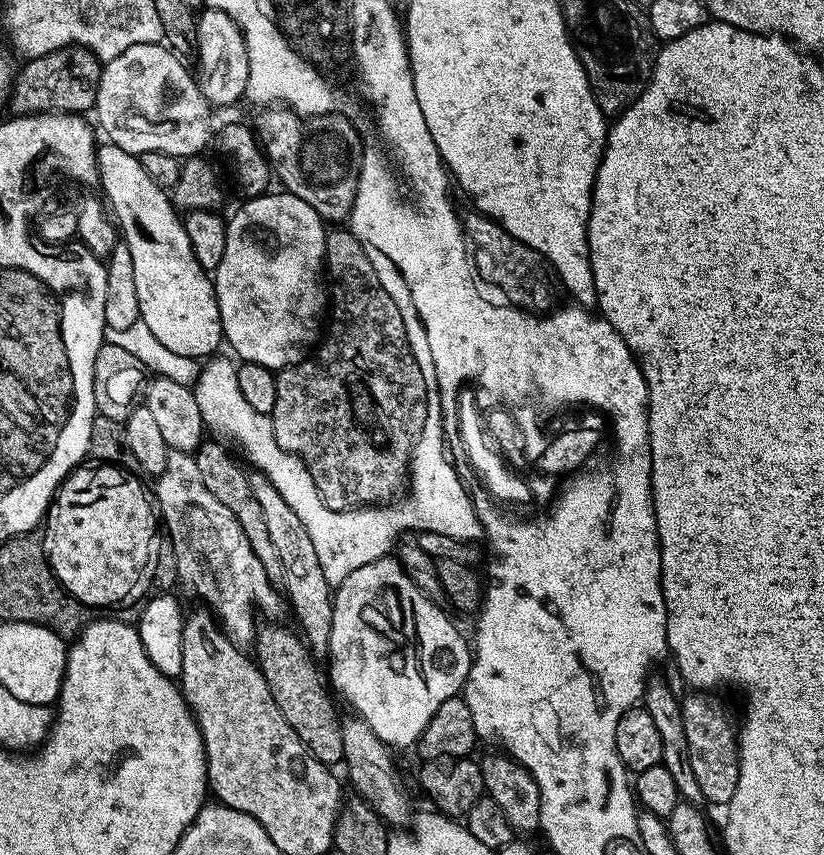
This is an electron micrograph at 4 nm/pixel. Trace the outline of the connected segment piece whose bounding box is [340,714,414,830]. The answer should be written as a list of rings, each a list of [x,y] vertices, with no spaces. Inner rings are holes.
[[[352,714],[341,719],[342,726],[342,761],[343,767],[348,767],[348,780],[352,783],[352,788],[357,797],[365,800],[372,809],[377,812],[385,825],[393,829],[400,830],[411,821],[414,815],[414,807],[408,801],[408,792],[400,782],[400,776],[396,773],[396,764],[392,761],[393,753],[387,744],[378,738],[366,726],[366,722],[359,716]],[[392,755],[392,756],[391,756]],[[393,824],[393,825],[392,825]]]

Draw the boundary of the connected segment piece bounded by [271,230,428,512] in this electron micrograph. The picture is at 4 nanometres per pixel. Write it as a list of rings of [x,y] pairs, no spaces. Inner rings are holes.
[[[350,230],[344,232],[329,231],[324,237],[324,266],[327,279],[330,281],[330,300],[336,303],[336,313],[331,313],[326,335],[319,341],[318,347],[302,362],[292,364],[276,372],[278,399],[274,402],[272,425],[274,438],[282,450],[298,457],[310,470],[310,478],[314,478],[314,486],[323,499],[326,507],[335,512],[347,512],[349,508],[362,508],[373,502],[384,502],[387,496],[392,496],[400,487],[410,480],[410,461],[412,448],[417,438],[422,434],[422,426],[428,413],[428,395],[426,394],[426,378],[422,378],[422,370],[418,370],[418,362],[410,350],[410,342],[406,338],[406,326],[402,322],[402,314],[398,306],[394,306],[394,298],[386,294],[382,282],[378,282],[378,274],[374,274],[374,266],[370,266],[370,258],[366,258],[366,250],[362,250],[362,242],[354,238]]]

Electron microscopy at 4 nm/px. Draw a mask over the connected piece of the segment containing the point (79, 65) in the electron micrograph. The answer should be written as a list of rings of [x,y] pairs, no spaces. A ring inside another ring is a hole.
[[[63,48],[54,50],[45,56],[39,56],[27,61],[25,68],[15,73],[12,91],[10,93],[10,108],[17,116],[33,116],[34,114],[46,114],[47,112],[74,112],[88,114],[95,109],[96,95],[100,85],[100,70],[102,61],[88,48]]]

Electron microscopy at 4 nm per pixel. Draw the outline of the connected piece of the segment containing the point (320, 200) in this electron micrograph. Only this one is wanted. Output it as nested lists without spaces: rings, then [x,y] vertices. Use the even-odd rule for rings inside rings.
[[[268,106],[254,123],[255,131],[258,133],[259,143],[262,145],[265,155],[268,157],[270,167],[277,181],[281,180],[283,187],[290,194],[302,198],[325,221],[340,220],[347,221],[354,206],[356,197],[356,183],[360,177],[360,158],[362,155],[362,137],[356,130],[356,125],[344,116],[314,116],[311,117],[312,136],[304,129],[305,121],[297,116],[287,106]]]

